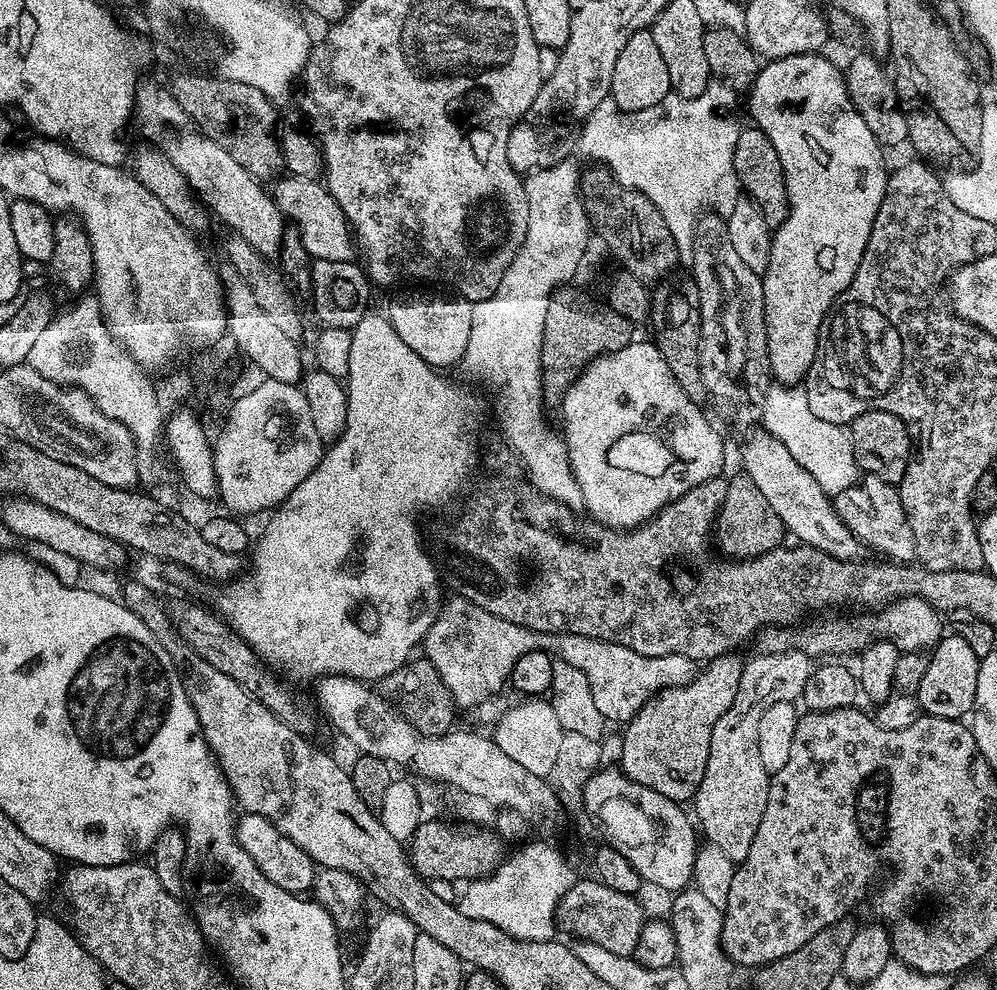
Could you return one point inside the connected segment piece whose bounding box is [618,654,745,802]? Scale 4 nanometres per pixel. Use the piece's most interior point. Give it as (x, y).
(667, 744)

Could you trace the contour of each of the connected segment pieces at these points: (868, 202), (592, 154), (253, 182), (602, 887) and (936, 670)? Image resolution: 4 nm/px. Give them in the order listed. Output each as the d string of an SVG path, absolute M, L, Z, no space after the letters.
M807 52L797 56L787 56L777 60L767 61L757 71L756 81L746 93L748 99L748 112L753 116L755 127L760 128L770 138L774 150L778 150L778 162L782 162L782 170L786 178L786 190L788 191L788 217L782 226L775 229L772 245L770 246L770 266L763 274L764 282L764 319L768 321L768 355L766 364L772 367L772 372L777 381L785 386L796 386L807 377L810 366L816 357L818 350L818 338L820 337L820 328L826 322L826 317L831 313L836 299L850 286L854 274L858 270L858 262L862 262L862 254L870 242L870 230L874 226L874 218L878 214L878 206L882 206L882 198L886 194L888 185L889 165L884 165L885 149L870 134L870 126L862 122L858 110L850 102L850 94L846 90L843 71L835 68L830 61L824 57L824 54Z
M711 82L700 97L687 100L670 94L663 104L650 106L650 110L621 112L613 100L604 100L583 121L578 152L592 160L601 160L609 168L611 175L622 188L631 188L652 203L666 218L670 234L674 234L680 251L681 261L692 259L696 223L709 210L716 214L727 214L734 210L734 202L742 199L742 189L734 174L734 146L738 142L741 125L736 125L732 117L732 107L738 100L738 93L723 82Z
M141 83L137 87L133 113L134 124L137 124L144 142L174 162L176 169L188 179L193 193L205 205L212 204L213 210L234 228L232 230L261 255L279 257L286 218L275 199L264 190L265 185L234 162L218 142L211 141L199 131L165 85L163 88L160 84Z
M595 878L577 879L572 889L566 893L556 907L556 922L561 929L576 935L577 941L589 940L605 950L619 956L631 956L634 946L638 946L638 934L642 934L642 926L646 919L644 908L636 896L618 894L618 890L610 890L601 880Z
M954 634L940 637L936 647L931 649L926 666L926 675L922 677L922 686L916 691L916 703L920 705L921 713L938 718L959 720L967 717L974 706L974 694L978 690L978 670L981 657L970 650L962 638Z

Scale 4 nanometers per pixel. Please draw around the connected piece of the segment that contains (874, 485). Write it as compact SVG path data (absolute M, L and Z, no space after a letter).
M864 476L846 490L839 492L834 497L834 503L838 518L860 539L865 549L873 548L884 555L881 557L892 562L916 560L914 530L910 530L908 515L906 510L902 510L902 498L897 485L882 482L882 478Z

